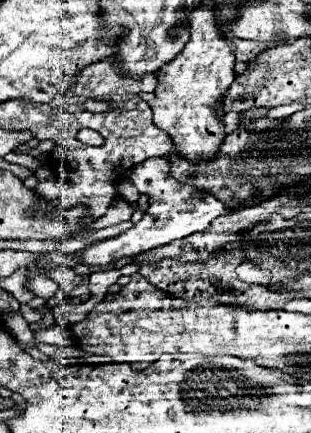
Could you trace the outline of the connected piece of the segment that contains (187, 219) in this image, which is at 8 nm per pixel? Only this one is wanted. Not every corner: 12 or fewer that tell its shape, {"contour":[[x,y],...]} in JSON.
{"contour":[[166,157],[130,169],[148,213],[78,253],[112,265],[206,227],[228,207],[178,183]]}

